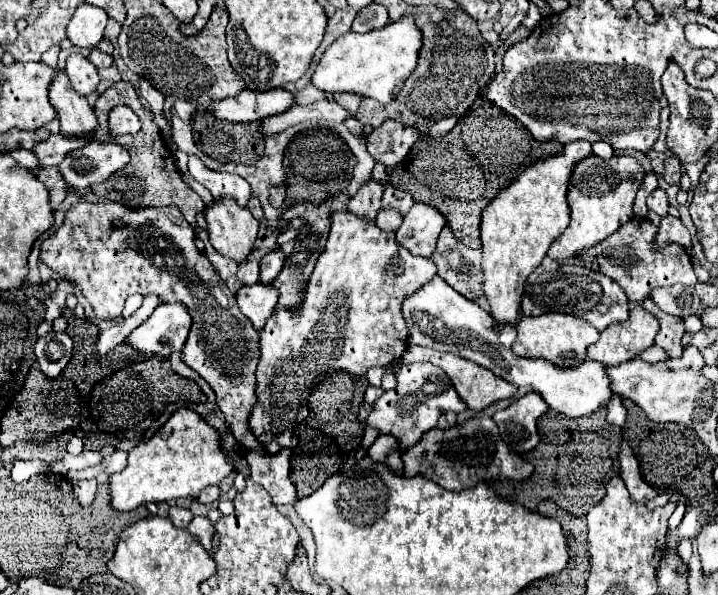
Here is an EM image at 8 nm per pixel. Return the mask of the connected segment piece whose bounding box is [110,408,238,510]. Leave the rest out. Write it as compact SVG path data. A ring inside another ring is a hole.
M178 408L150 440L130 450L128 466L120 474L110 476L112 506L116 510L134 510L146 502L198 498L204 488L220 484L230 472L236 472L236 458L234 448L226 450L222 446L218 430L194 410Z

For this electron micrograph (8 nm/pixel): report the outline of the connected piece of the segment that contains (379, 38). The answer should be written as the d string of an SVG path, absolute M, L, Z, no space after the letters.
M412 16L390 22L382 30L370 30L366 34L348 32L326 48L316 66L316 72L310 78L310 84L314 84L324 94L350 92L362 98L374 98L380 104L388 104L394 100L404 80L416 68L420 48L422 34L416 28Z

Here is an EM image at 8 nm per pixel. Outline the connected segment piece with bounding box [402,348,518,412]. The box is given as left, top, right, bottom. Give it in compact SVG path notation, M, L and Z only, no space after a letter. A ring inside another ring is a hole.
M408 348L402 358L404 358L404 362L432 362L434 366L442 368L442 370L450 376L450 380L452 380L452 384L454 384L458 396L466 402L466 406L468 406L470 410L476 410L476 412L488 408L492 402L512 398L512 396L518 392L516 386L508 384L506 380L500 380L500 378L498 378L496 374L492 374L490 370L486 370L486 368L482 368L482 366L476 366L474 362L464 360L464 358L460 358L460 356L454 356L454 354L450 354L450 352L438 352L438 350L432 350L432 348Z

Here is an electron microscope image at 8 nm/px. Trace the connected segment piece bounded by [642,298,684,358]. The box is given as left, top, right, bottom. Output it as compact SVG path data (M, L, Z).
M646 298L642 302L642 306L652 312L658 322L660 322L660 332L656 334L656 346L660 346L662 350L666 350L666 354L670 358L678 358L682 354L682 336L684 336L684 324L682 318L670 316L666 312L662 312L650 298Z

